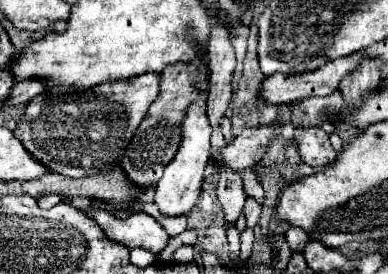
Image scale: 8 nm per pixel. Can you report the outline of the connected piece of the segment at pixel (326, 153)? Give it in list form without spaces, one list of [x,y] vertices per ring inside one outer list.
[[[298,128],[296,142],[300,144],[302,162],[308,166],[328,166],[336,160],[336,150],[322,128]]]

